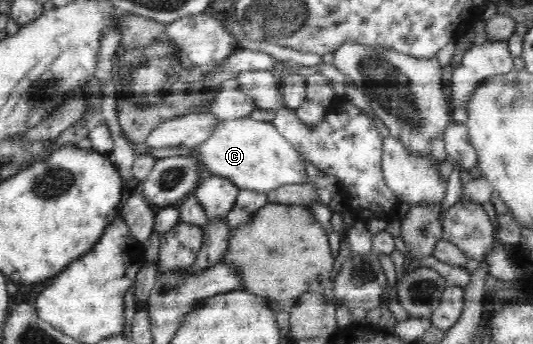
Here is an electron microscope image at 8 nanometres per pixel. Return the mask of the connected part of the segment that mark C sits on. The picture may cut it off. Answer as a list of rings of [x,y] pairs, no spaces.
[[[249,116],[218,120],[209,139],[198,145],[195,152],[202,169],[226,177],[240,189],[267,193],[281,185],[311,181],[305,172],[306,161],[278,129],[271,122],[257,121]]]

